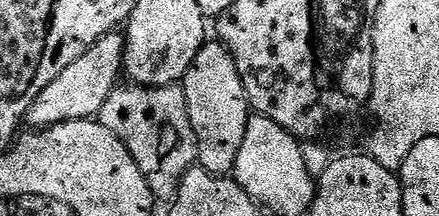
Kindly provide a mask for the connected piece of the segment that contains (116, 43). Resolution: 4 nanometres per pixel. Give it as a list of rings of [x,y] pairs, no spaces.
[[[112,33],[98,39],[95,46],[90,47],[81,57],[77,57],[77,61],[73,61],[73,65],[69,65],[69,69],[65,69],[65,73],[61,73],[61,77],[57,77],[57,81],[53,81],[53,85],[45,85],[45,89],[41,89],[41,93],[31,106],[31,112],[27,115],[26,126],[35,127],[34,129],[46,129],[78,119],[95,119],[105,105],[105,101],[109,101],[109,97],[120,86],[119,75],[121,79],[125,71],[123,55],[126,52],[127,44],[122,34]]]

